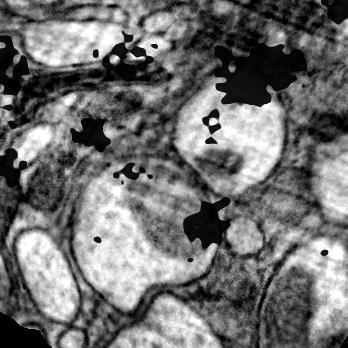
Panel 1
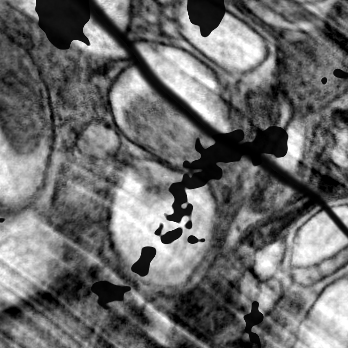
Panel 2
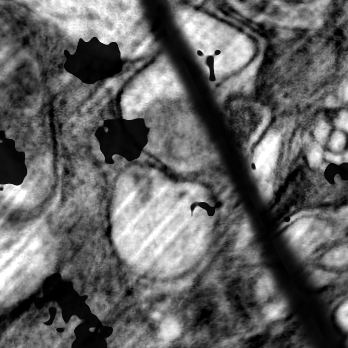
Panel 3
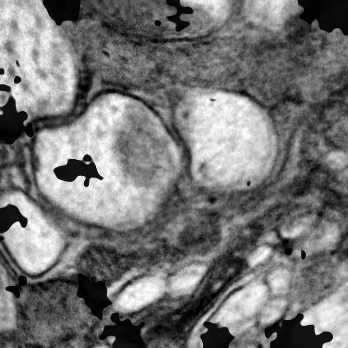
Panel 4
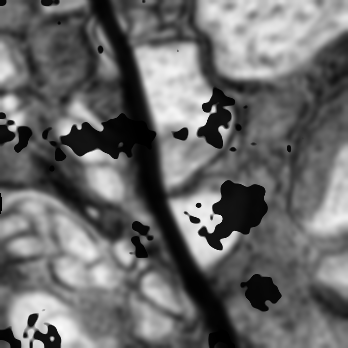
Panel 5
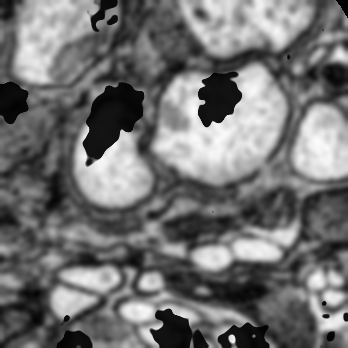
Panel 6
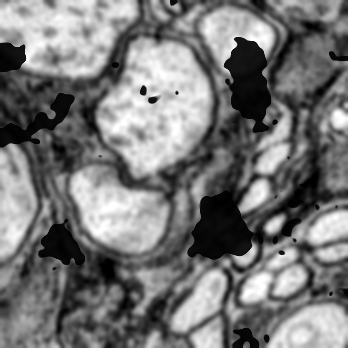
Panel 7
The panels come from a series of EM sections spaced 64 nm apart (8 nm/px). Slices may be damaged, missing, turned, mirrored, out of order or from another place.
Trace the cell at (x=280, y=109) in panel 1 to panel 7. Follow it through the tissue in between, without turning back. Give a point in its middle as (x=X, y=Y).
(x=130, y=221)

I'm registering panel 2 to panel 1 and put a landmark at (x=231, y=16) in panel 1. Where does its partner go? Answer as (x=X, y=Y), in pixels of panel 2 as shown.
(x=218, y=328)

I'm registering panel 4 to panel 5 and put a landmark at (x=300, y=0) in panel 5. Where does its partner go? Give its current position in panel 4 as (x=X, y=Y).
(x=0, y=23)

